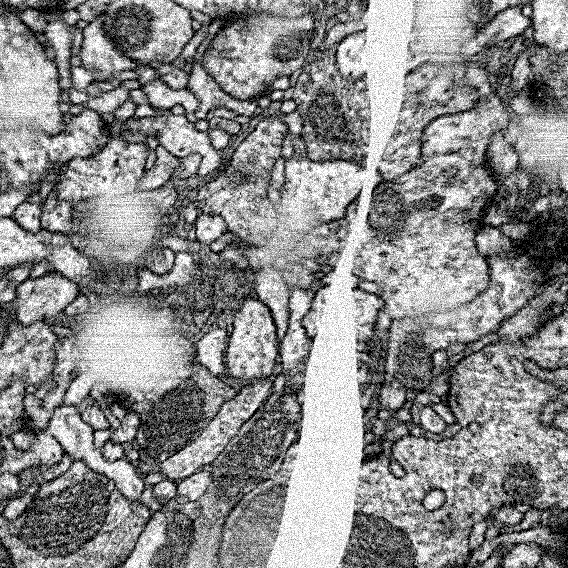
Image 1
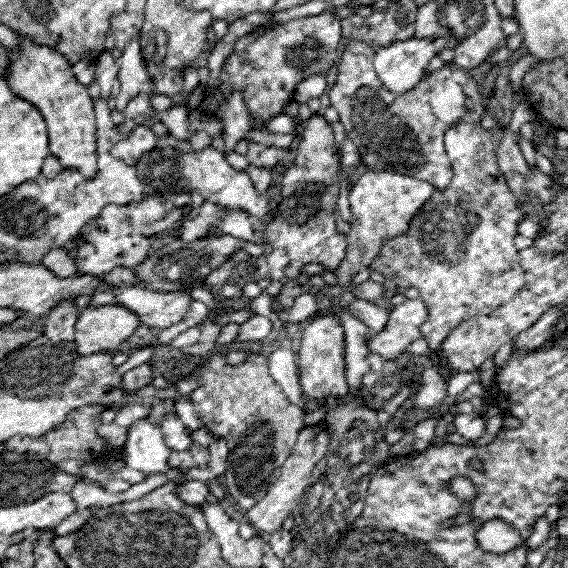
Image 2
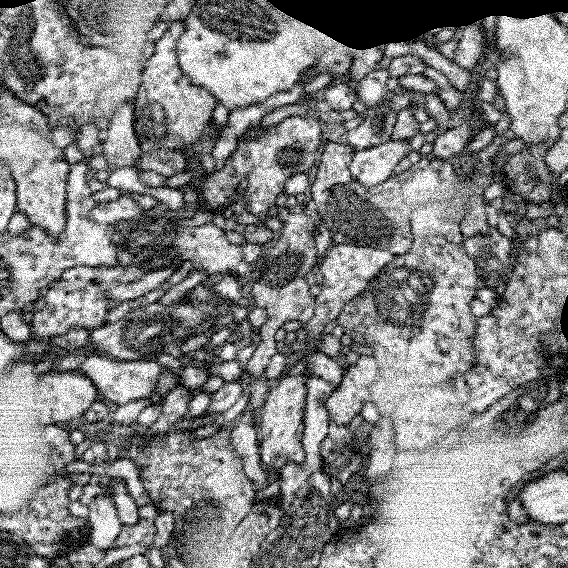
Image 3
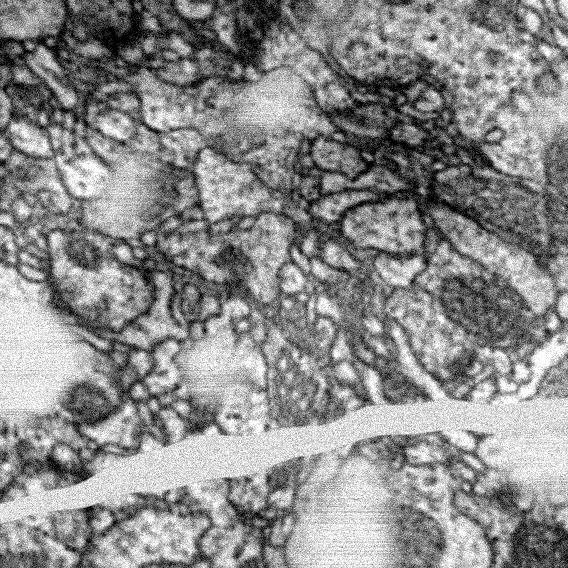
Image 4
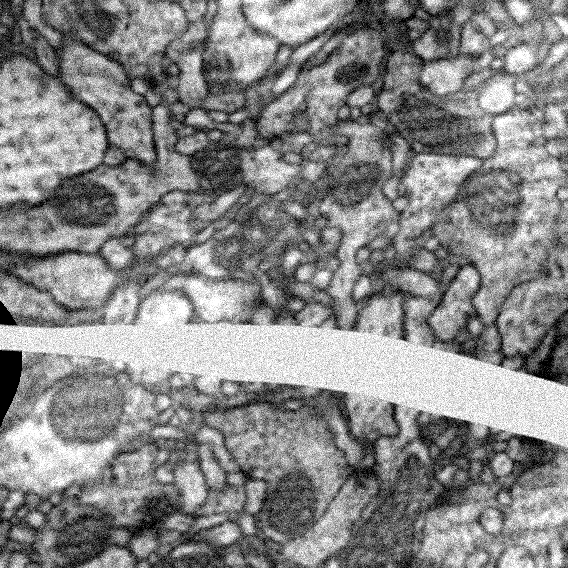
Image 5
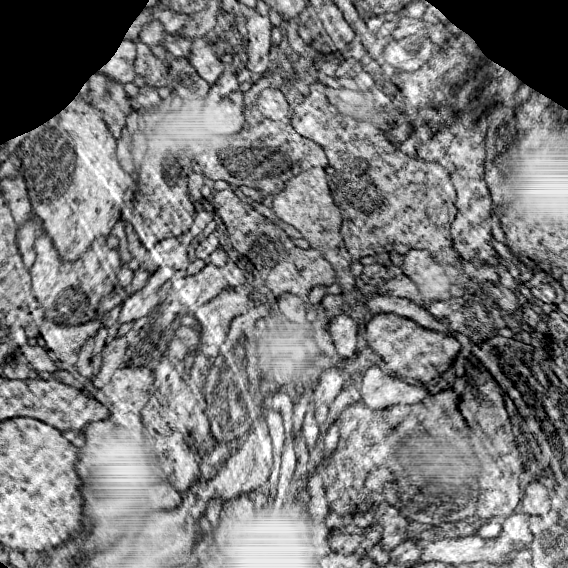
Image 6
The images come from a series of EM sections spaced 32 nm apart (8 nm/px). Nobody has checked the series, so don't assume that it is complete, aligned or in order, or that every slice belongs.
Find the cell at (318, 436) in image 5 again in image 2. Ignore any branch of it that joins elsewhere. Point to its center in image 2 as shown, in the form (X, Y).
(261, 426)

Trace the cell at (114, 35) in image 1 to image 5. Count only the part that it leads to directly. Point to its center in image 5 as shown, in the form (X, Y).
(236, 56)

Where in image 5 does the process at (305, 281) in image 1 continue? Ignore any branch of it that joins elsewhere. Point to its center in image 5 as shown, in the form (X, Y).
(424, 260)

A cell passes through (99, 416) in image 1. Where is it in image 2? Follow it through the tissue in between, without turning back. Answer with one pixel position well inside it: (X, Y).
(176, 432)

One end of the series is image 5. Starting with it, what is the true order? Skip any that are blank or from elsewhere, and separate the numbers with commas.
5, 3, 2, 6, 4, 1

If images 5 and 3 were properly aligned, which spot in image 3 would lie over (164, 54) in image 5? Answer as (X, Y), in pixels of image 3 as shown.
(94, 104)

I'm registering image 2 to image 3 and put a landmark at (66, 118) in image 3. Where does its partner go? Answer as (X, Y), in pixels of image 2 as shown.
(85, 53)

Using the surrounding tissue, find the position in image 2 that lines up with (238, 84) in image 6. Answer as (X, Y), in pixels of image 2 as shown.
(435, 55)

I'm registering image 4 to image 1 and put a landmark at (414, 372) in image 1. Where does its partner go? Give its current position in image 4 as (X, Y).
(379, 115)

